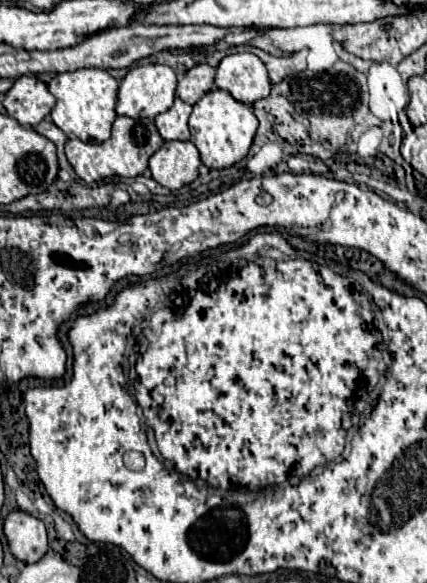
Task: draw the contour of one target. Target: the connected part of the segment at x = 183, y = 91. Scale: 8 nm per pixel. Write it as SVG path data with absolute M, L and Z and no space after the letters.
M195 64L185 72L185 76L177 84L177 96L187 104L195 104L201 96L205 96L213 88L215 68L209 64Z

